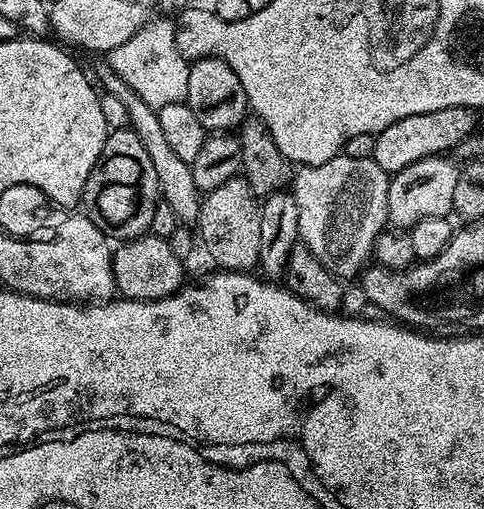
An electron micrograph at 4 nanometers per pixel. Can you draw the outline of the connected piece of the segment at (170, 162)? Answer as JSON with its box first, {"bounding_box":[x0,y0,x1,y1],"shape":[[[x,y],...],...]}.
{"bounding_box":[99,65,201,224],"shape":[[[100,65],[99,78],[103,81],[103,90],[108,94],[117,96],[121,104],[125,104],[125,112],[129,112],[129,128],[141,140],[141,148],[145,148],[149,160],[153,164],[153,172],[157,172],[159,181],[159,193],[161,200],[173,208],[173,216],[177,216],[180,224],[195,224],[199,221],[199,203],[201,201],[201,192],[197,188],[197,183],[193,181],[193,172],[190,162],[181,160],[177,152],[165,140],[165,132],[161,128],[161,120],[156,107],[146,106],[142,100],[126,86],[118,76],[113,72],[109,65]]]}

